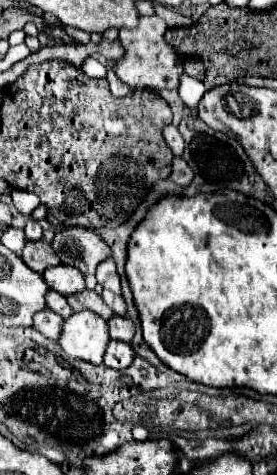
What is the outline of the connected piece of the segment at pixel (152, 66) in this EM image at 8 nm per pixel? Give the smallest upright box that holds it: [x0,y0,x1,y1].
[115,17,183,91]

